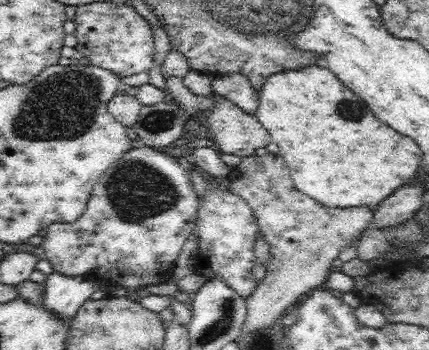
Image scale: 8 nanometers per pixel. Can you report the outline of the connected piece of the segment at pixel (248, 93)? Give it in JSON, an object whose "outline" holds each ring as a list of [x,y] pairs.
{"outline":[[[242,72],[220,75],[212,80],[212,92],[224,95],[243,112],[255,114],[259,105],[259,92]]]}

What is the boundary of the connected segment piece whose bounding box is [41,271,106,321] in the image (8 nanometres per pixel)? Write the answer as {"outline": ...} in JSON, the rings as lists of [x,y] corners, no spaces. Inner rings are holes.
{"outline":[[[54,271],[45,280],[44,298],[41,304],[64,320],[76,316],[80,306],[90,300],[98,288],[105,286],[104,280],[86,274],[66,276]]]}

